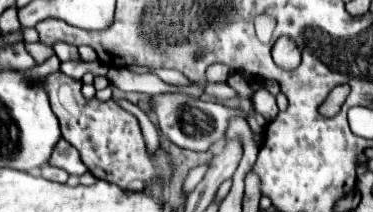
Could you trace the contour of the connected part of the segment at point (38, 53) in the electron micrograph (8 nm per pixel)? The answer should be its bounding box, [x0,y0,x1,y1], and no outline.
[25,42,55,62]

